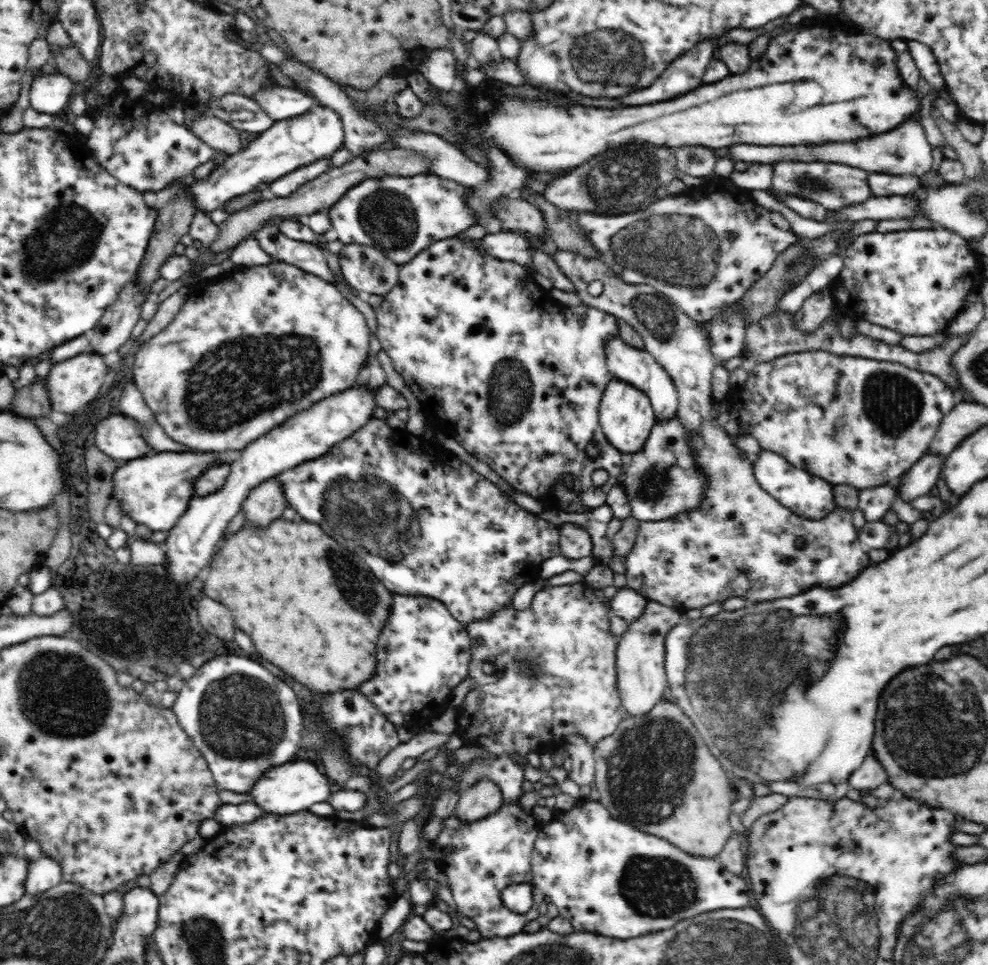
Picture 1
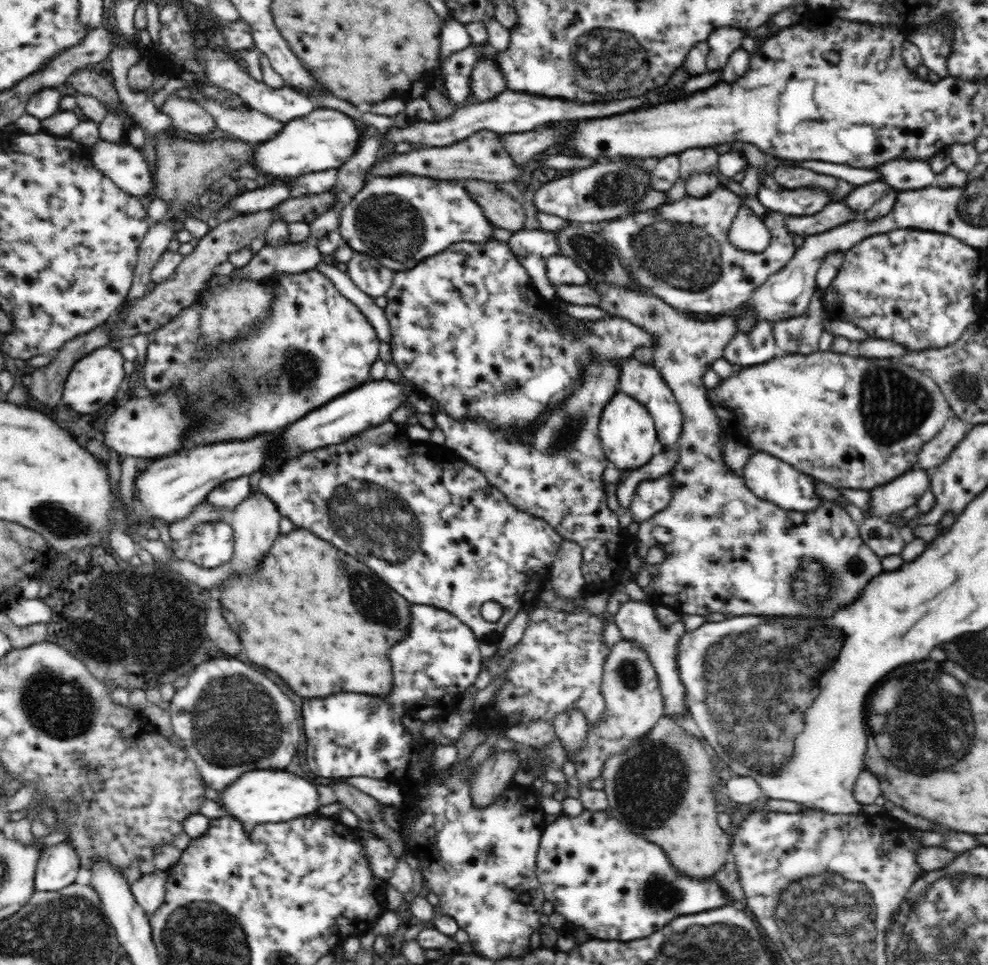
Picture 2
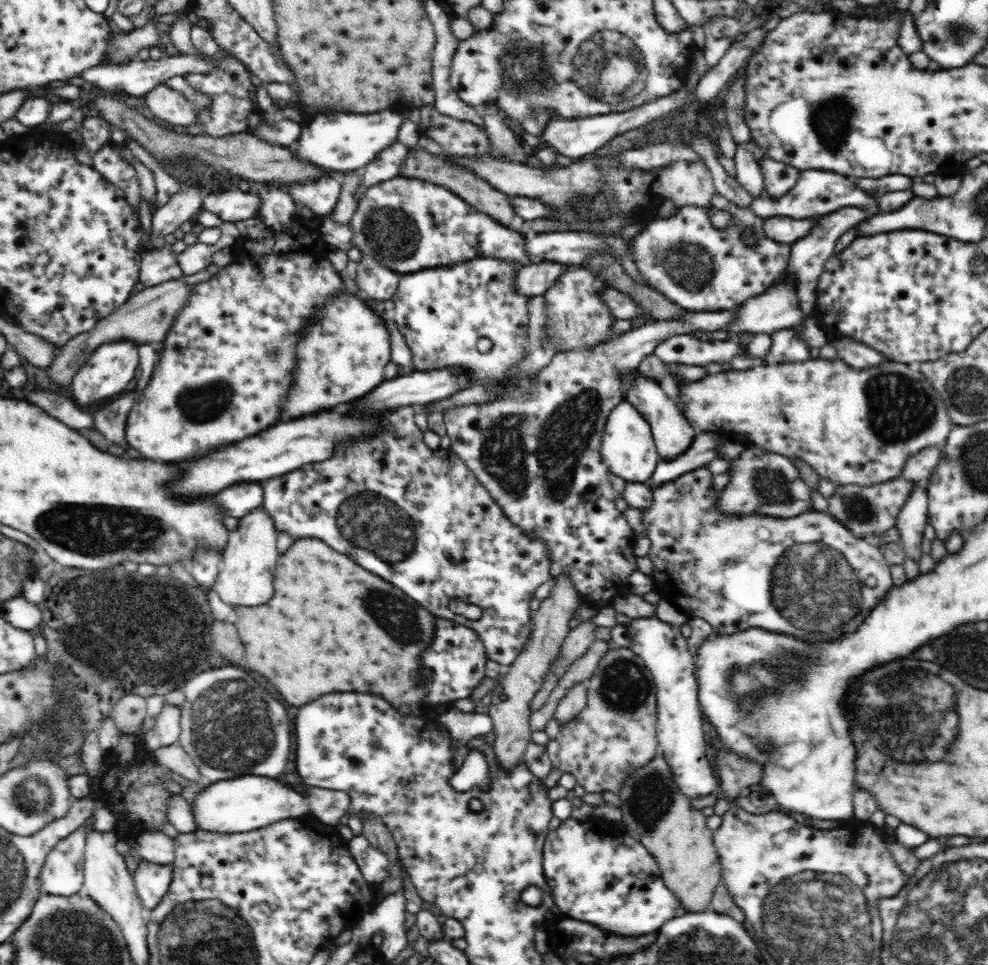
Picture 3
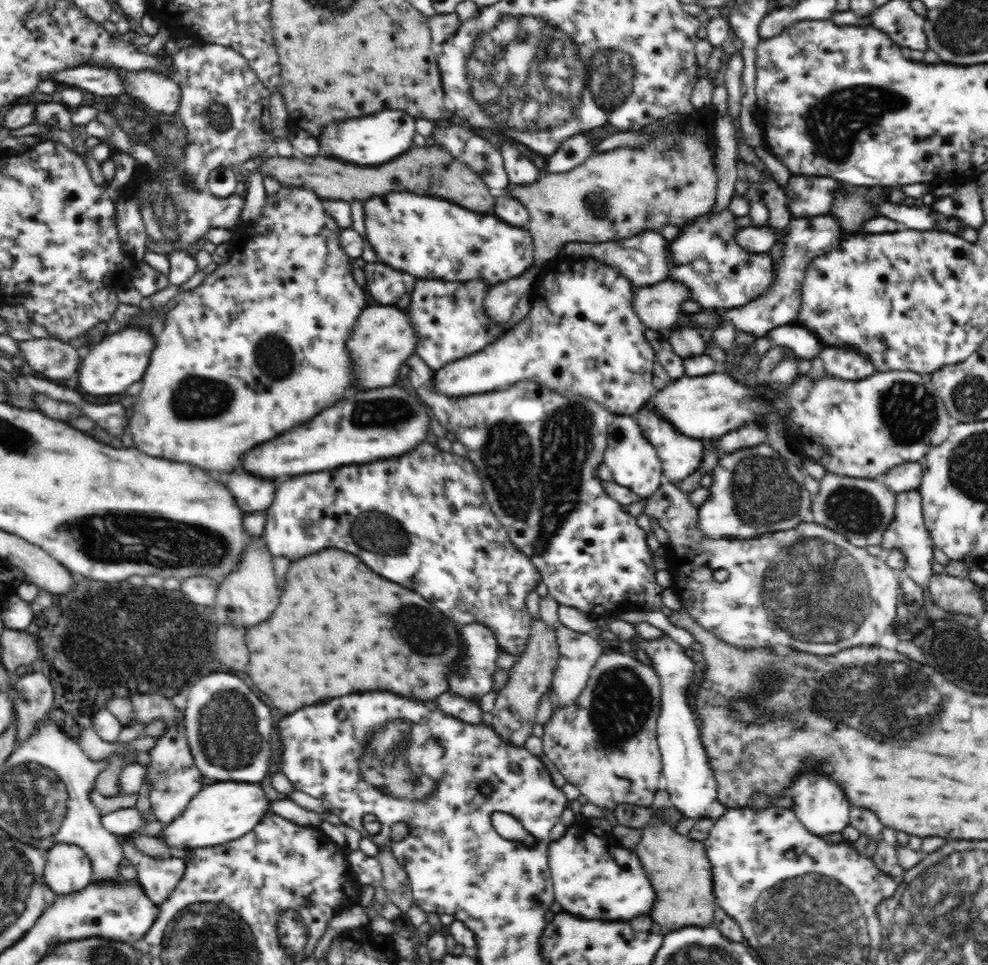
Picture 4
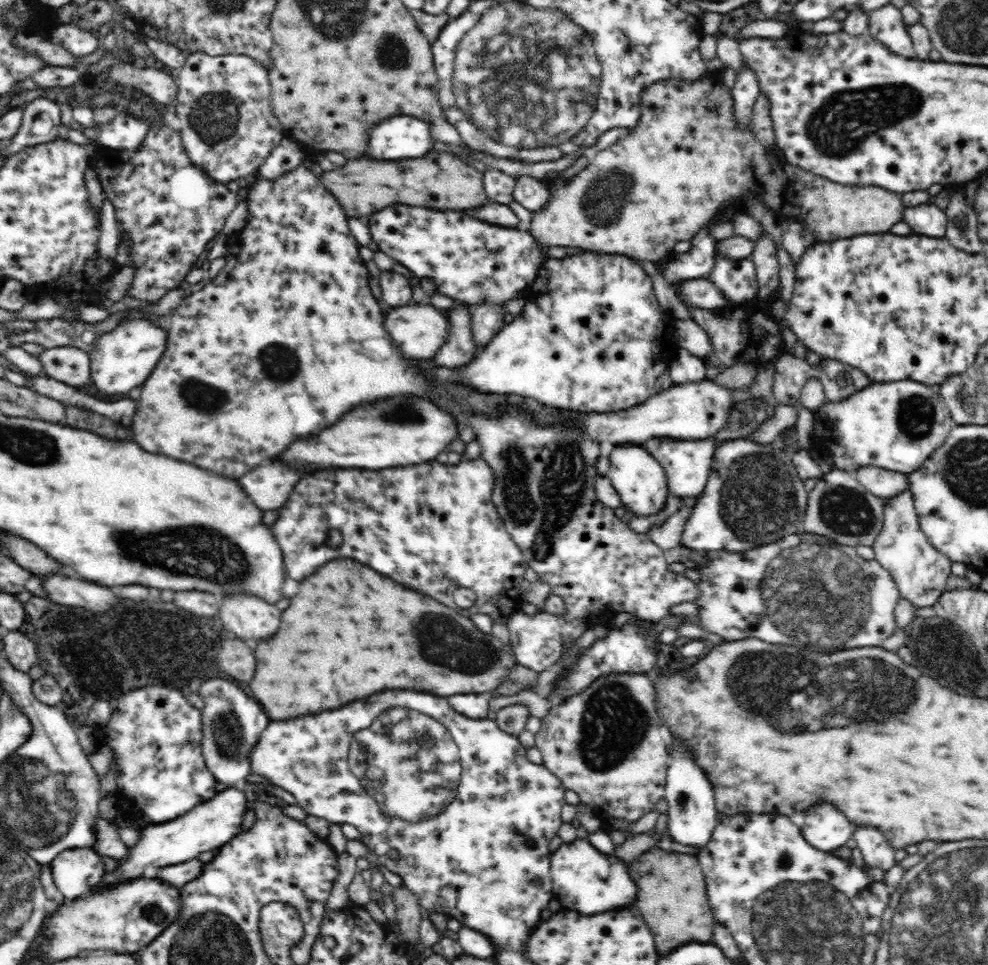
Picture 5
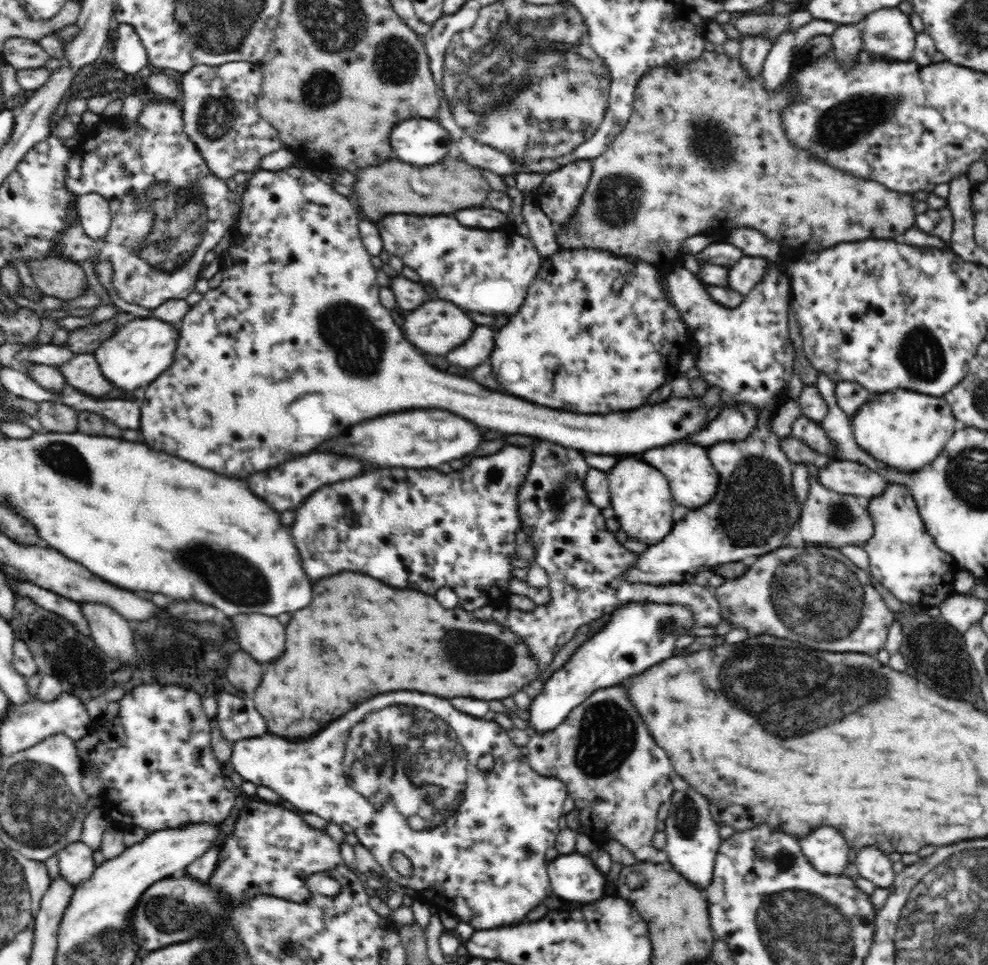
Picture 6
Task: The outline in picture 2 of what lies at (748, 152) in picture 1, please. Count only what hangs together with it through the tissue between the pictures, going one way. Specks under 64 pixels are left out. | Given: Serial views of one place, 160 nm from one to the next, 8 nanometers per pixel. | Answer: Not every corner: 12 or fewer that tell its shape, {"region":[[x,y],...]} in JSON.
{"region":[[896,158],[874,169],[897,192],[937,182],[929,160]]}

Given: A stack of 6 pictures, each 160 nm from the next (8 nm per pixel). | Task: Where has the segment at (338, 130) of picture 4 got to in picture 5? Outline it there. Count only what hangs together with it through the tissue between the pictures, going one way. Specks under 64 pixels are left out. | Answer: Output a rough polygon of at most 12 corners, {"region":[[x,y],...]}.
{"region":[[391,116],[370,130],[365,156],[422,158],[434,141],[426,121]]}

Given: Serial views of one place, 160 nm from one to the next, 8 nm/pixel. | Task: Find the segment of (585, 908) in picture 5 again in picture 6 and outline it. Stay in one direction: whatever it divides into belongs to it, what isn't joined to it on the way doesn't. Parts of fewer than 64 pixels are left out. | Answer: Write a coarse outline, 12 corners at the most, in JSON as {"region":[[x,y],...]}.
{"region":[[559,854],[552,892],[585,907],[606,896],[607,874],[590,855]]}

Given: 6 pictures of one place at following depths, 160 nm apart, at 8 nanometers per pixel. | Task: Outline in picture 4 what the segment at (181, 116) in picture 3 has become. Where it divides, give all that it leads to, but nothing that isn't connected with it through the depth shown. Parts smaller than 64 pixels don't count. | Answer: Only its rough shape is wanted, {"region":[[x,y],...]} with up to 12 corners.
{"region":[[113,68],[126,96],[156,112],[176,114],[176,77],[152,70]]}

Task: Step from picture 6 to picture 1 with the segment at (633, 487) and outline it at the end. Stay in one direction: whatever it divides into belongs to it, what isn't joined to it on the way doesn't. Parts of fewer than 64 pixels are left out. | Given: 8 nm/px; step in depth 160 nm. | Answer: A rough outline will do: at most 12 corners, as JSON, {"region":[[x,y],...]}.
{"region":[[614,379],[599,423],[623,455],[640,452],[657,422],[645,392]]}

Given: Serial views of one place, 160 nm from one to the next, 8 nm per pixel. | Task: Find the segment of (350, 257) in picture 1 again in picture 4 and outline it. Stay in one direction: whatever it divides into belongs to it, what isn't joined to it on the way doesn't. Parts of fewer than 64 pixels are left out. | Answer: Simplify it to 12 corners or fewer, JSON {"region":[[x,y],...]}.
{"region":[[379,261],[363,269],[371,302],[397,305],[406,294],[402,271]]}

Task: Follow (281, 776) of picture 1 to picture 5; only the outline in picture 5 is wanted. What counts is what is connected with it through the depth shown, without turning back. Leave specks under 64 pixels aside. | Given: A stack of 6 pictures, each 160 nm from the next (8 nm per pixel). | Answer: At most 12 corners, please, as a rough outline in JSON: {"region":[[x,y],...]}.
{"region":[[229,786],[144,826],[98,887],[186,863],[242,832],[248,800]]}

